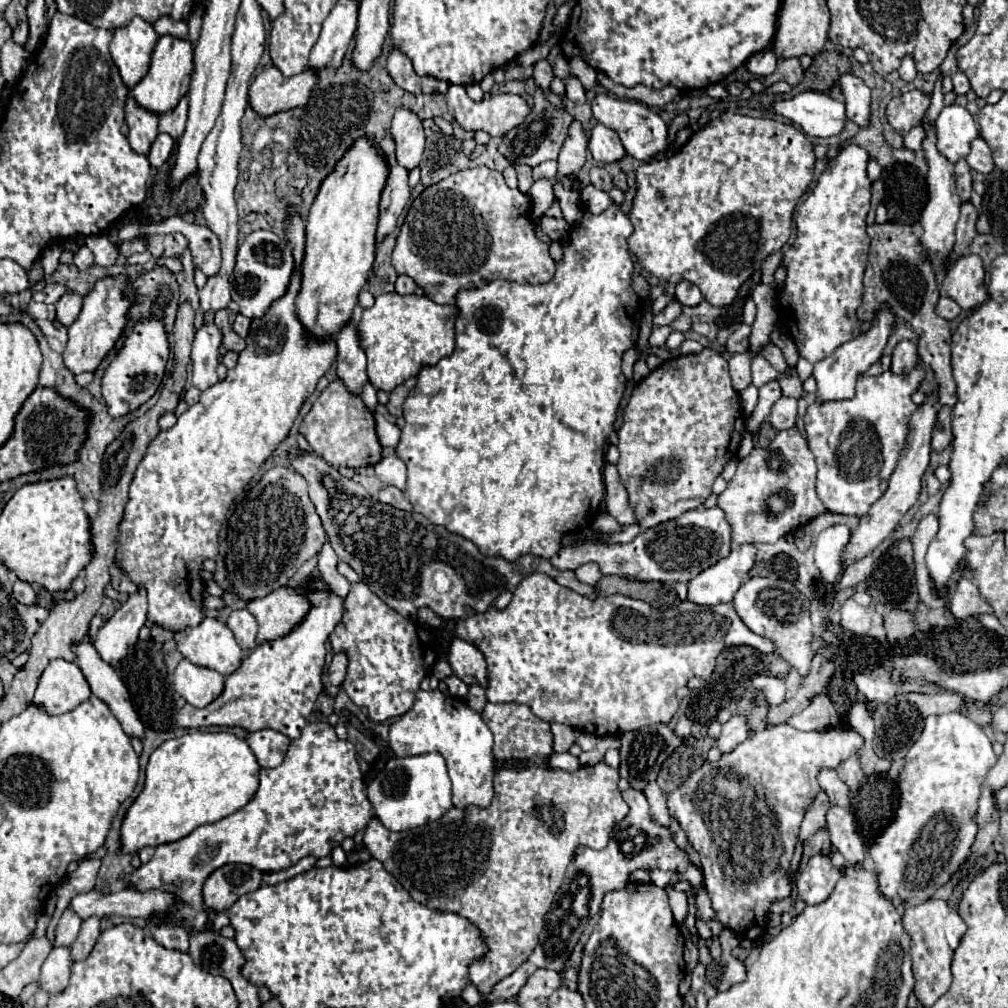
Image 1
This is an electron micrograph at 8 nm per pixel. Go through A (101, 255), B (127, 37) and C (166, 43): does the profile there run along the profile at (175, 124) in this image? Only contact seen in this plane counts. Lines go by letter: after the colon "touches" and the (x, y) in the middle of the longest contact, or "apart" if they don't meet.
A: apart
B: apart
C: touches (173, 106)

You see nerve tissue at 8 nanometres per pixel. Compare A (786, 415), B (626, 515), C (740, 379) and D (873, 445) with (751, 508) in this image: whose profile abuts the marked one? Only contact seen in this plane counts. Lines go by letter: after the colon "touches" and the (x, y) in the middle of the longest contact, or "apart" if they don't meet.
A: touches (785, 429)
B: apart
C: apart
D: touches (816, 475)

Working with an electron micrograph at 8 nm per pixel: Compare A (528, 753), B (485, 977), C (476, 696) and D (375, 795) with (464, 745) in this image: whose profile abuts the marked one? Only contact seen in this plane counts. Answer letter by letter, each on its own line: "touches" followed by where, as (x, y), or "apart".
A: touches (492, 736)
B: touches (480, 805)
C: touches (471, 707)
D: touches (445, 765)

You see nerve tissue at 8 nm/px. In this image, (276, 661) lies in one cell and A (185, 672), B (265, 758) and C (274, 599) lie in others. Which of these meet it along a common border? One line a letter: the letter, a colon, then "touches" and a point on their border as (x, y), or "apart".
A: touches (211, 700)
B: touches (272, 729)
C: touches (296, 625)

